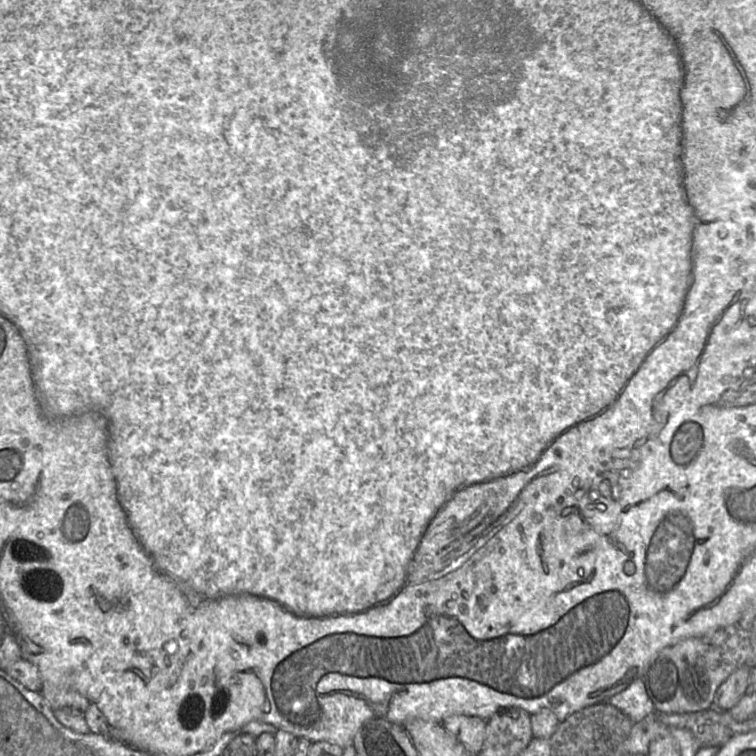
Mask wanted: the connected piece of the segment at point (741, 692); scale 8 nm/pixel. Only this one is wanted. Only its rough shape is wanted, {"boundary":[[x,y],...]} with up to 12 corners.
{"boundary":[[751,669],[734,671],[713,707],[728,711],[748,693]]}

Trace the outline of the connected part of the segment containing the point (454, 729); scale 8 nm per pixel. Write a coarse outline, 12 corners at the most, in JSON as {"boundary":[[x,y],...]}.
{"boundary":[[452,715],[441,722],[473,755],[482,747],[487,721]]}

